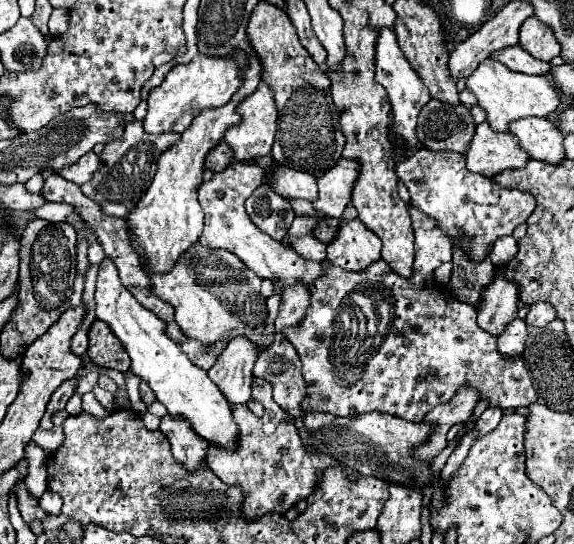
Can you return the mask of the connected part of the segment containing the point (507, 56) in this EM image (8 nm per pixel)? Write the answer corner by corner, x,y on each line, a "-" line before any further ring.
512,45
502,51
496,51
492,53
492,59
502,61
512,71
522,71
522,73
532,73
532,75
544,75
550,71
550,63
534,59
530,53
524,53
520,45

